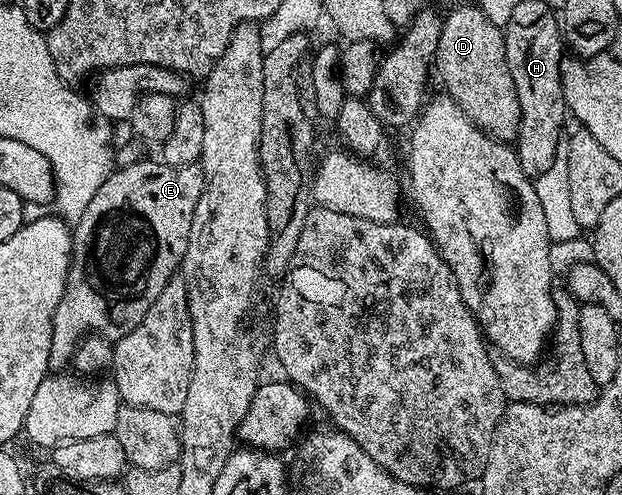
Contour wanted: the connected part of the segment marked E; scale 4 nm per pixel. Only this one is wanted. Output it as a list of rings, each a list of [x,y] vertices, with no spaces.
[[[143,159],[131,166],[115,168],[108,179],[104,179],[104,183],[100,183],[100,191],[96,191],[96,195],[92,195],[92,203],[88,203],[88,207],[84,207],[84,211],[77,214],[75,224],[72,229],[74,239],[74,252],[70,255],[70,270],[68,271],[68,279],[64,287],[64,295],[60,295],[60,303],[56,307],[56,315],[52,319],[52,347],[50,348],[50,367],[54,371],[62,371],[65,365],[71,364],[74,355],[74,346],[82,342],[83,337],[97,335],[106,337],[111,343],[119,341],[124,335],[128,335],[128,331],[136,331],[136,327],[140,327],[140,323],[144,319],[144,315],[148,311],[148,307],[158,298],[160,291],[164,291],[164,287],[179,272],[184,255],[188,251],[188,235],[192,231],[192,215],[196,215],[196,203],[200,203],[200,195],[206,186],[206,176],[202,174],[201,164],[181,165],[180,167],[172,167],[161,159]]]

